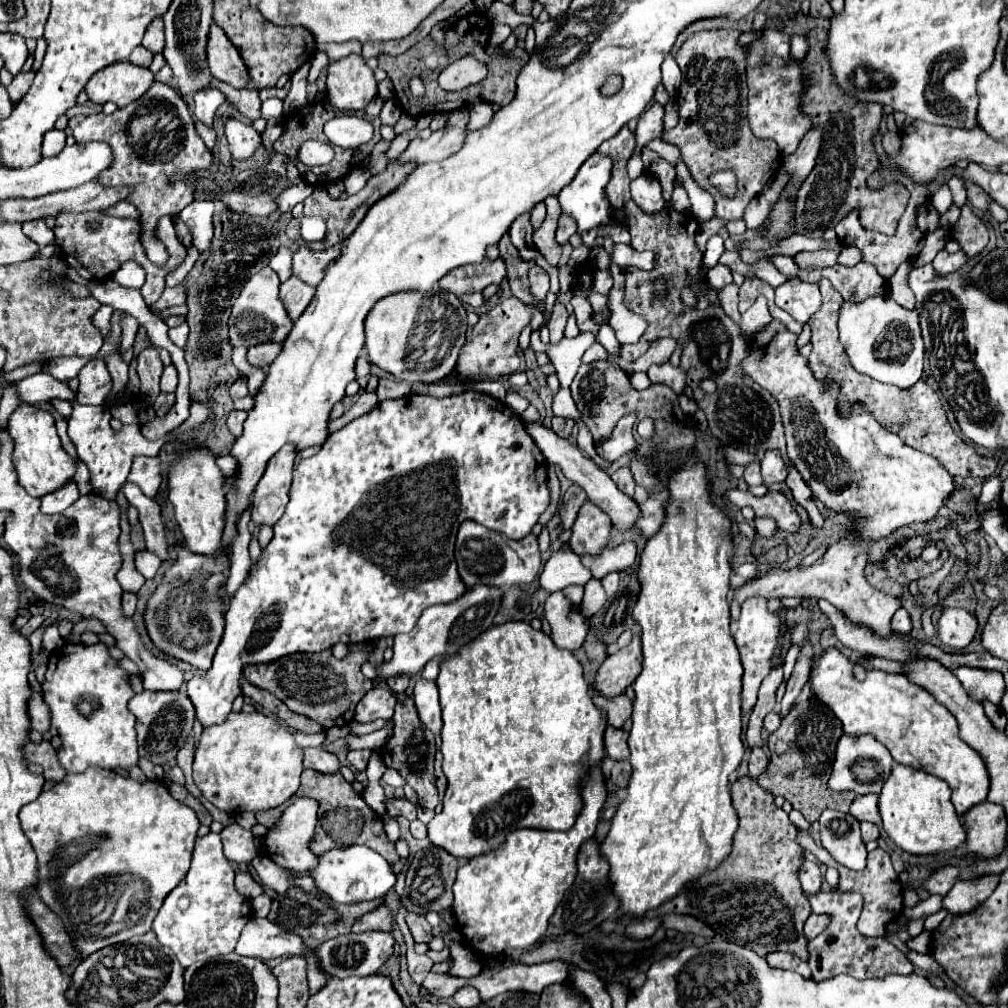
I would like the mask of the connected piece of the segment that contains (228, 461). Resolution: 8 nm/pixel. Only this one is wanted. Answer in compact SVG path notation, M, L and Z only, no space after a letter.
M218 455L218 457L216 457L216 465L220 467L220 471L222 471L228 479L234 477L234 473L236 473L236 461L234 461L230 455Z

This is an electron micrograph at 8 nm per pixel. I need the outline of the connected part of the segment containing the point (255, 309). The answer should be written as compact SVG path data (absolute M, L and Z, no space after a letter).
M264 267L260 269L256 275L252 275L246 285L242 287L242 293L236 299L236 305L232 307L230 313L230 321L228 321L228 329L230 329L230 345L232 347L250 347L250 345L258 345L258 343L268 343L268 341L278 341L282 343L286 339L286 335L290 333L292 321L286 315L286 309L282 307L280 299L278 299L278 275L270 269Z

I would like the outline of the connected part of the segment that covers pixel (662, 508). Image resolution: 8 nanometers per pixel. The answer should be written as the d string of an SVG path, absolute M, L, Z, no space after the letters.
M650 497L642 505L642 519L638 519L640 535L642 537L652 537L654 533L658 533L658 529L662 527L664 517L666 517L666 503L660 501L660 499Z

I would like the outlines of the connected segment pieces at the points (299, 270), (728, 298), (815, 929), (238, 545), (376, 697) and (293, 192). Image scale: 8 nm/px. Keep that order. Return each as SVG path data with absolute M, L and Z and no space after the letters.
M306 245L296 247L292 257L292 277L298 277L306 285L316 287L316 283L322 279L322 267L332 263L334 257L338 257L338 245L324 251L310 251Z
M734 283L726 285L719 291L718 299L724 309L724 312L735 322L739 323L741 320L741 314L738 310L739 303L739 287Z
M810 915L806 919L806 939L814 939L816 935L820 935L828 925L830 925L832 917L830 915Z
M244 511L238 519L238 537L232 543L232 555L230 555L232 567L230 567L230 575L228 575L228 581L226 581L226 591L230 595L242 585L242 581L246 579L246 575L252 567L252 561L250 561L250 555L248 555L248 543L252 539L252 535L248 531L248 521L250 521L250 513Z
M372 687L356 705L356 721L370 723L376 719L392 719L396 695L384 687Z
M300 181L298 185L286 189L286 191L276 199L276 203L278 203L278 211L282 211L282 213L292 211L292 207L294 207L296 203L304 201L312 191L314 191L314 187L312 187L310 183L306 183L306 181Z

